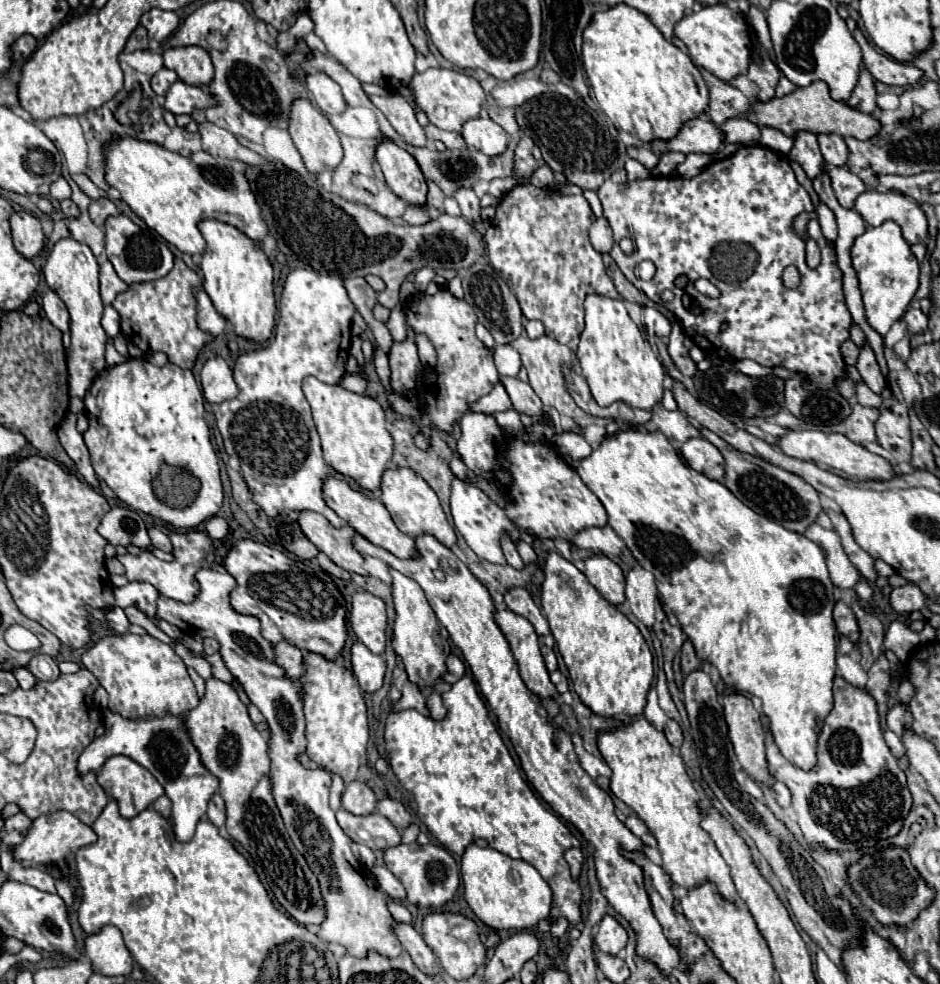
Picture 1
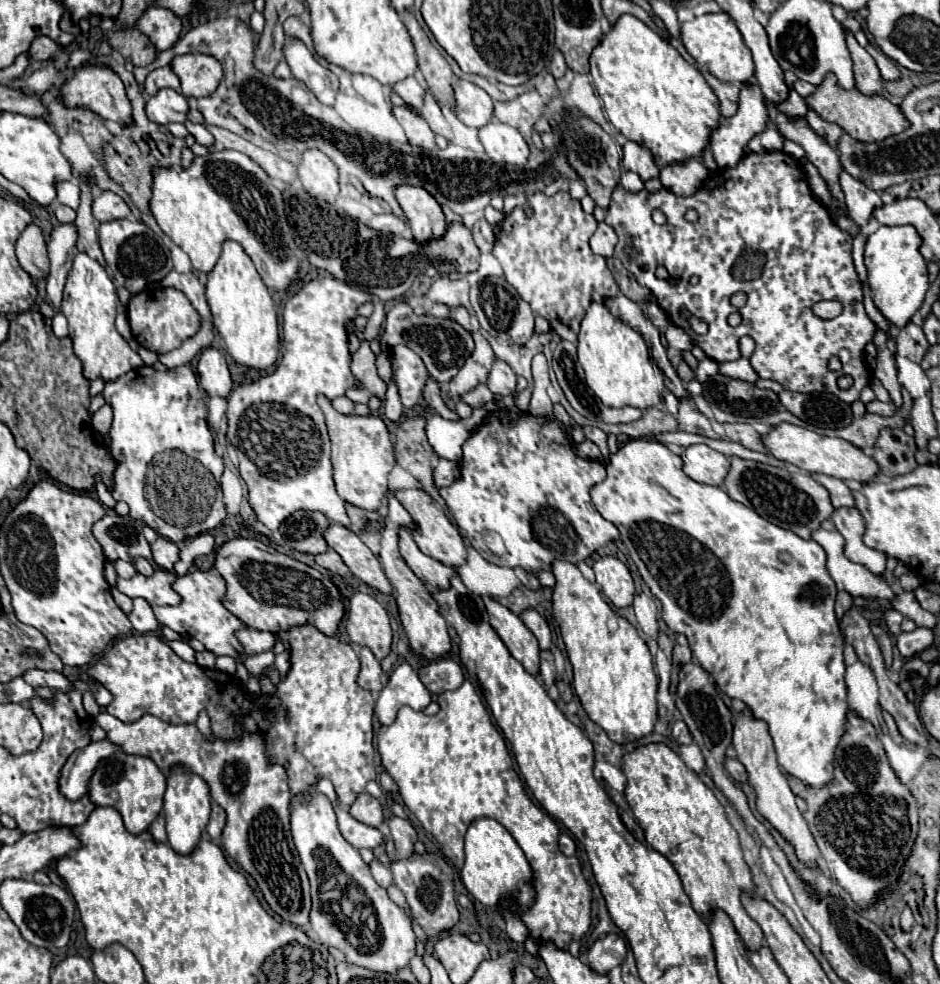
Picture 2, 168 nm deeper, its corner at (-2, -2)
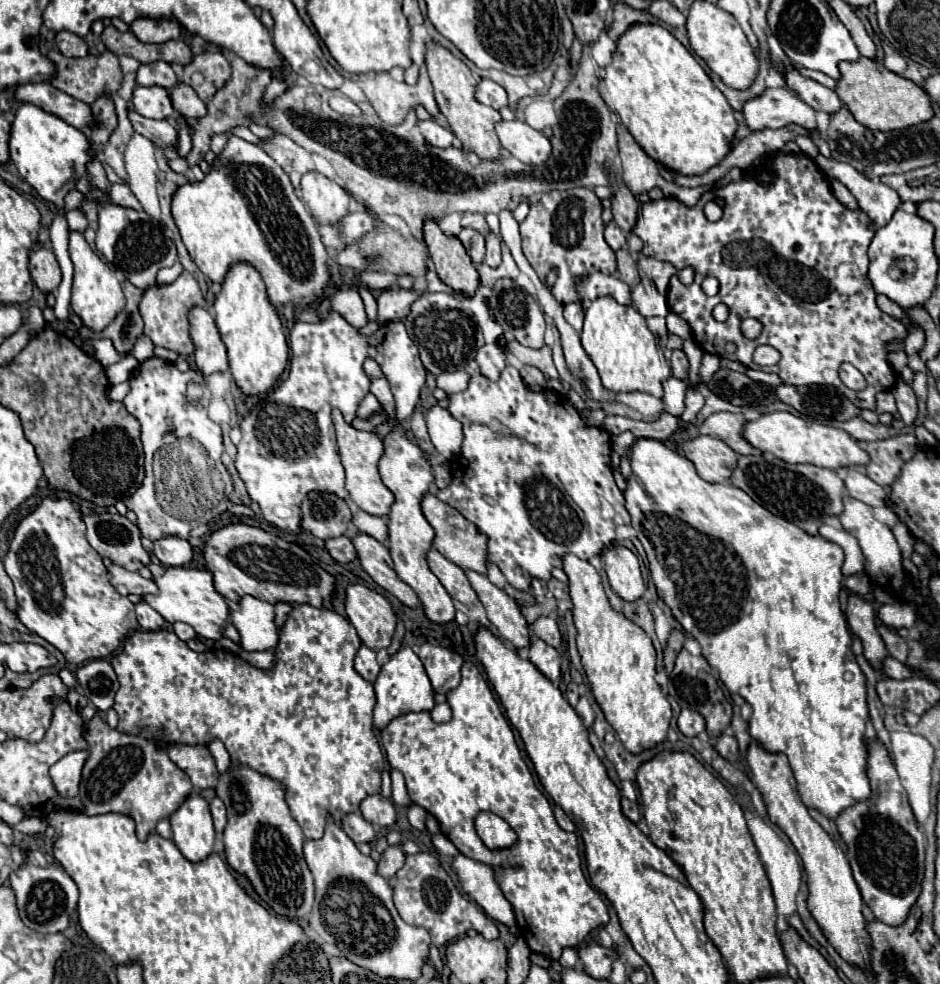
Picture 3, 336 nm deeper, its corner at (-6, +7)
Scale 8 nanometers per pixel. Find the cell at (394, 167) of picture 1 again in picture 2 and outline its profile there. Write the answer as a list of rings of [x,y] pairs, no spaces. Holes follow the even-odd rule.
[[[399,185],[395,187],[395,197],[407,215],[411,233],[417,241],[427,241],[445,233],[445,215],[429,191],[423,187]]]

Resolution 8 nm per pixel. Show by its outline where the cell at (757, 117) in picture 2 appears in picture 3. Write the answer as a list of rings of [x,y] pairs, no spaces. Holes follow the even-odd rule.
[[[767,88],[765,94],[755,100],[749,100],[743,106],[743,114],[751,130],[783,128],[787,124],[797,124],[811,132],[813,144],[823,156],[831,156],[825,138],[817,132],[817,112],[785,88]]]

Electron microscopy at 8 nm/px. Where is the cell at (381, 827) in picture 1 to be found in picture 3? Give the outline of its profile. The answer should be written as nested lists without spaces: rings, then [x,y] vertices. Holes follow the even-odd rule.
[[[347,814],[343,818],[343,830],[355,844],[373,842],[375,840],[373,824],[369,824],[361,814]]]

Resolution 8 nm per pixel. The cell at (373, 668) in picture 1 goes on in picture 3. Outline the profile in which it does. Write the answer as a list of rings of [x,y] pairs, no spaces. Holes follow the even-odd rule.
[[[361,646],[357,656],[355,656],[355,670],[367,680],[367,682],[375,682],[375,678],[379,676],[381,666],[377,664],[375,652],[367,646]]]

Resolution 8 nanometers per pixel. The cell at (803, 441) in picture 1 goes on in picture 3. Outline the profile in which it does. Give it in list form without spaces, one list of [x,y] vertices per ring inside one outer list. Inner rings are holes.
[[[771,412],[771,414],[759,416],[757,420],[747,422],[743,426],[743,438],[757,450],[769,452],[775,458],[783,462],[791,462],[791,464],[805,462],[805,464],[815,464],[821,468],[835,470],[839,466],[855,466],[855,464],[869,462],[867,452],[845,430],[823,426],[823,424],[793,416],[789,412]]]

